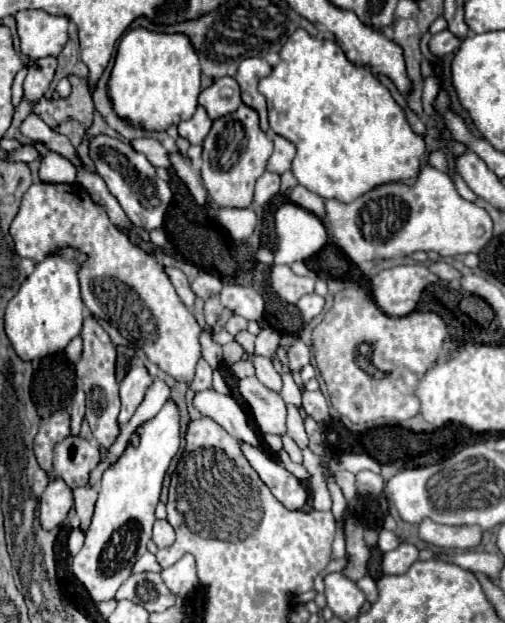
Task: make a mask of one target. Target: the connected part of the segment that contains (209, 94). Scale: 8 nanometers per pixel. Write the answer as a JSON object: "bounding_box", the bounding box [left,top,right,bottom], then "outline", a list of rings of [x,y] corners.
{"bounding_box":[199,76,241,120],"outline":[[[231,76],[217,78],[209,88],[199,94],[199,104],[207,110],[211,120],[217,120],[229,112],[235,112],[241,106],[241,92],[239,84]]]}

